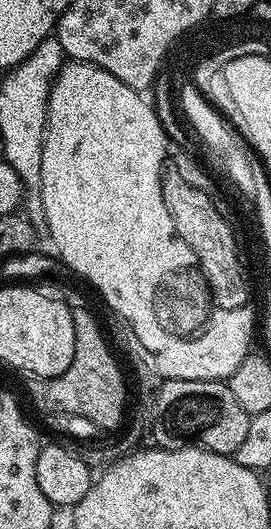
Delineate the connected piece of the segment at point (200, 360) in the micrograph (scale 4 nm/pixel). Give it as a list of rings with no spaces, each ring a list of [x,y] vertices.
[[[69,59],[61,64],[59,73],[53,81],[53,88],[49,94],[49,113],[45,129],[45,140],[43,141],[43,161],[41,162],[41,185],[39,194],[41,196],[41,207],[45,211],[45,227],[57,246],[60,262],[65,262],[77,275],[82,275],[99,294],[105,298],[105,303],[133,330],[137,343],[153,355],[152,370],[162,380],[182,379],[183,381],[218,381],[228,380],[235,369],[239,369],[245,356],[250,354],[253,343],[253,331],[255,335],[255,319],[253,323],[252,306],[246,305],[237,309],[221,309],[213,303],[212,293],[205,280],[205,275],[197,261],[195,253],[177,235],[173,224],[173,215],[164,201],[164,189],[162,187],[162,167],[167,160],[165,154],[165,143],[167,136],[160,117],[154,104],[150,102],[142,92],[128,87],[119,77],[107,73],[107,69],[97,67],[94,63],[83,63],[80,59]]]

